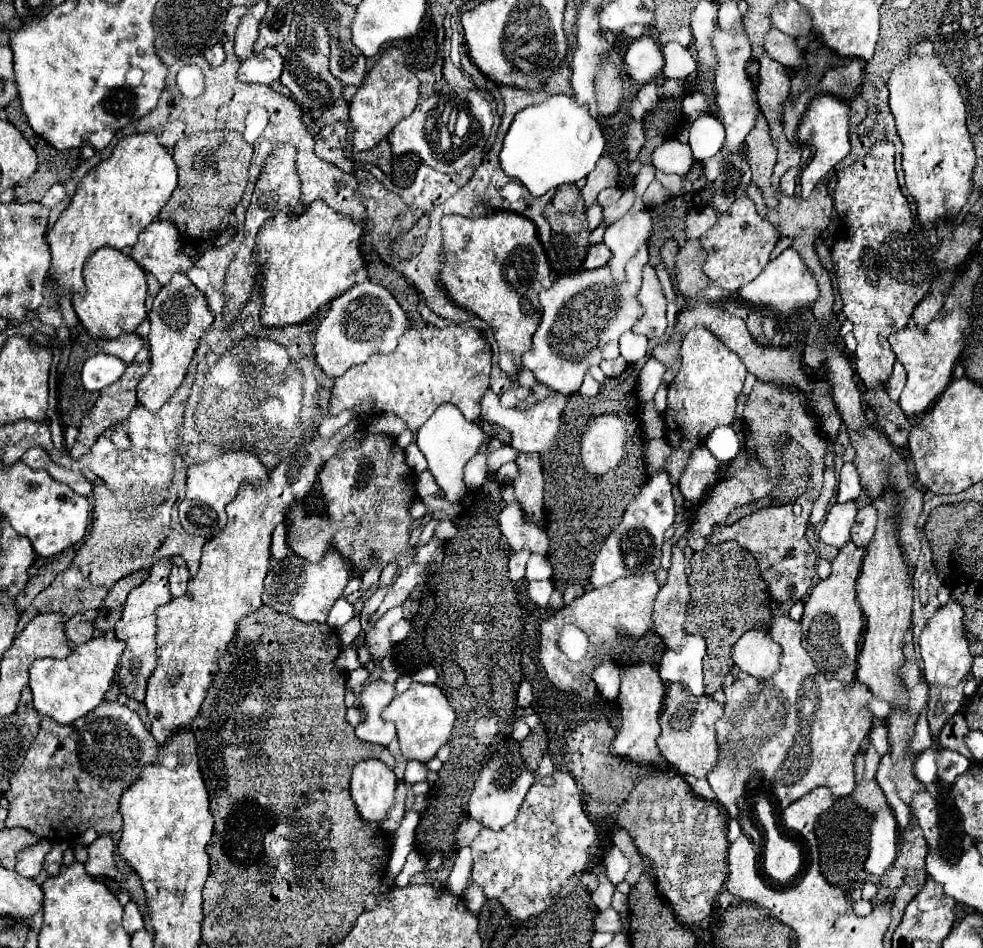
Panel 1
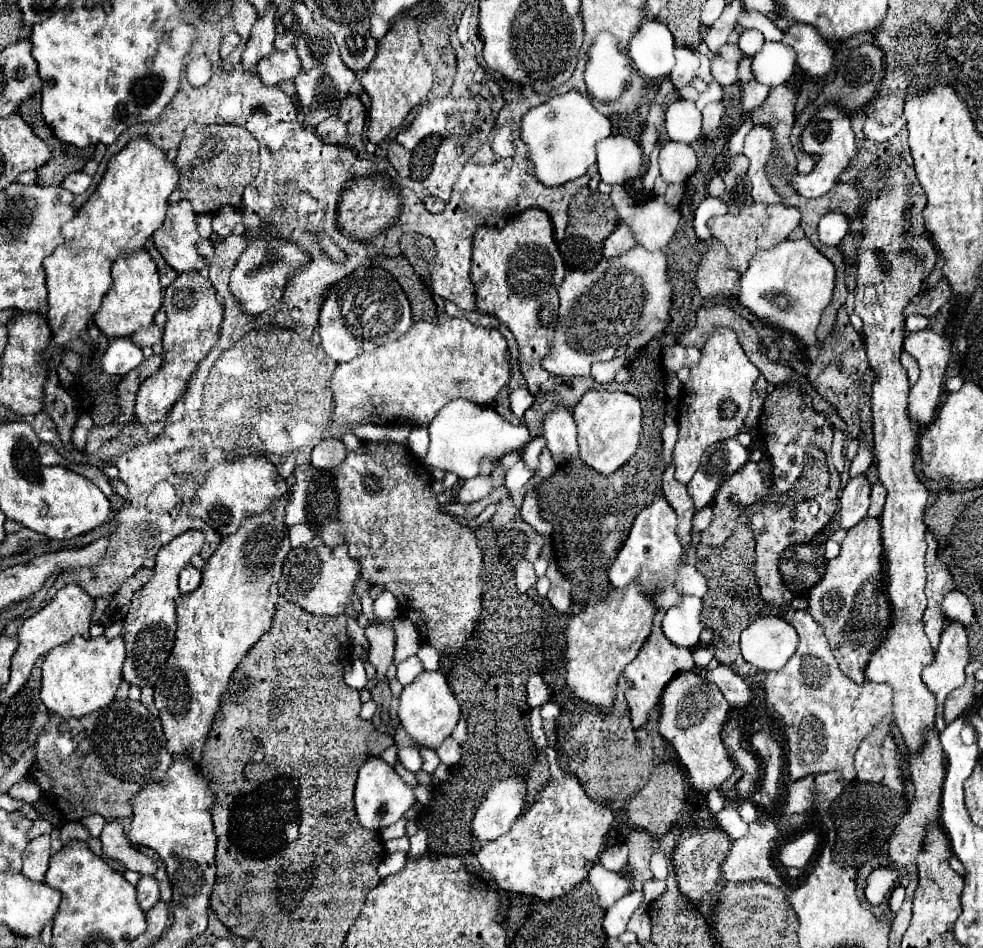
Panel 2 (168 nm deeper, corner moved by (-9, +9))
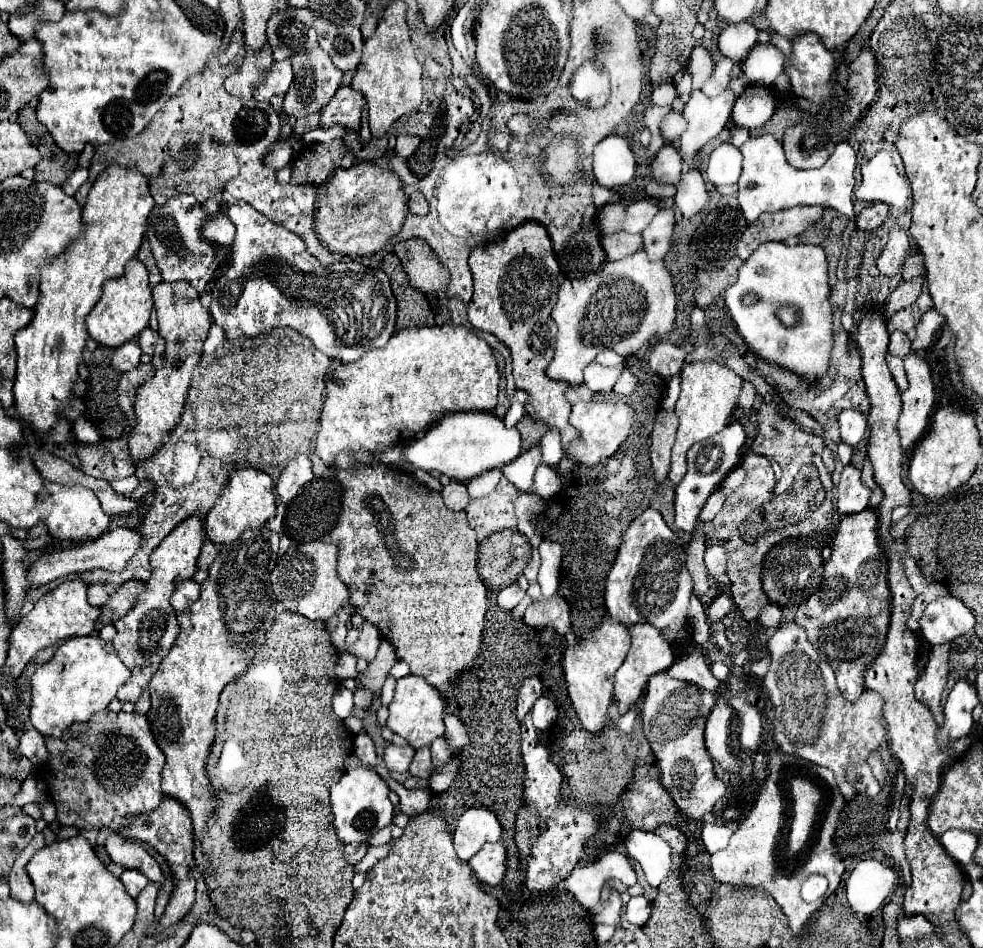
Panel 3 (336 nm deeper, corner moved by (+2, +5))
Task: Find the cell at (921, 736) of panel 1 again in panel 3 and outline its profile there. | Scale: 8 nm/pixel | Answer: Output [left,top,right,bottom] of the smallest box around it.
[915,644,951,724]

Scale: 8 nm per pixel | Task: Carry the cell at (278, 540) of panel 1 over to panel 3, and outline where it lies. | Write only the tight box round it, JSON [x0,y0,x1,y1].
[275,454,313,506]

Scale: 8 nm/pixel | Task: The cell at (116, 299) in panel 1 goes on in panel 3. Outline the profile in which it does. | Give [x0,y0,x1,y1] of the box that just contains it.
[87,258,153,348]

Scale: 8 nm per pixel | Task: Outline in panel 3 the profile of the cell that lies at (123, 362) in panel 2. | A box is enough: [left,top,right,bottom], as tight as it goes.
[111,340,141,372]

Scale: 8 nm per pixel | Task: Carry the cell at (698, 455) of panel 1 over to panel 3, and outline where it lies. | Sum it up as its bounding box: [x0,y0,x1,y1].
[675,422,745,532]

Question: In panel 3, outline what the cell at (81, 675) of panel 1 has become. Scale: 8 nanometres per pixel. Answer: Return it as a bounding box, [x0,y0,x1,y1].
[31,636,129,736]

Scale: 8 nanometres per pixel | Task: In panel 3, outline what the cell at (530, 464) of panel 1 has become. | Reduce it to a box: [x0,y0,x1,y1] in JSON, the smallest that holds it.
[515,494,543,548]

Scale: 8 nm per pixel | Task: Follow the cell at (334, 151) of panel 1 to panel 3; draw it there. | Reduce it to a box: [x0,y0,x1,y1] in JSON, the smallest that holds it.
[321,86,365,132]

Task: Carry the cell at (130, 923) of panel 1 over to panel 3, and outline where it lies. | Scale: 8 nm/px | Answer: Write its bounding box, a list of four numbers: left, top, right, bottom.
[121,870,149,898]

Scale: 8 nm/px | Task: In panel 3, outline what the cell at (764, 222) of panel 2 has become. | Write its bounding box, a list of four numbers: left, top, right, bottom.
[735,206,823,260]

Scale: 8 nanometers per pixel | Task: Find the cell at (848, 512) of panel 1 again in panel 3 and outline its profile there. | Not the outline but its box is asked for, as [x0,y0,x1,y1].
[837,466,869,516]

